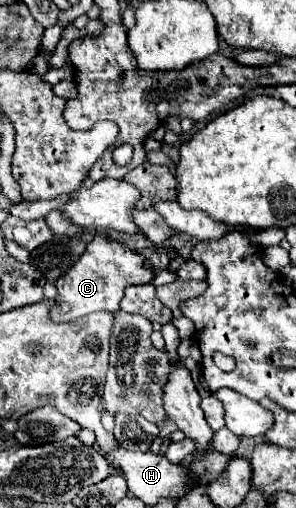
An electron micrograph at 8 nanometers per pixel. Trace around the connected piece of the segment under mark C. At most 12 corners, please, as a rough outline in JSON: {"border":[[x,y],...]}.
{"border":[[107,235],[55,281],[51,319],[117,311],[145,285],[143,255]]}

